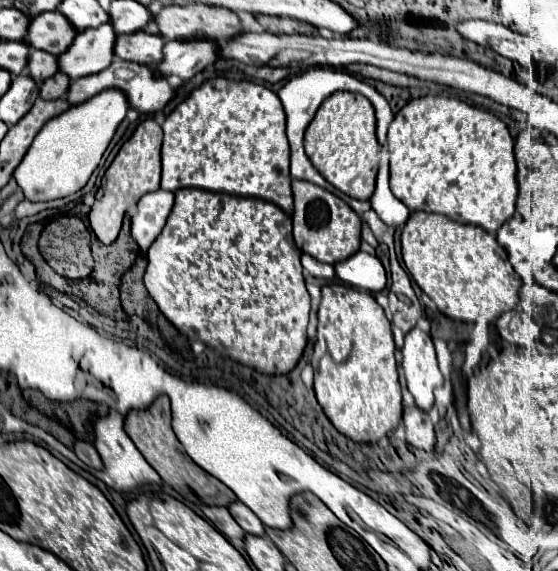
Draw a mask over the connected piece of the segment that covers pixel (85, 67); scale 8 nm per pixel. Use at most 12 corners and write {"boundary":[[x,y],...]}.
{"boundary":[[110,23],[86,29],[58,55],[68,79],[104,71],[114,57]]}

